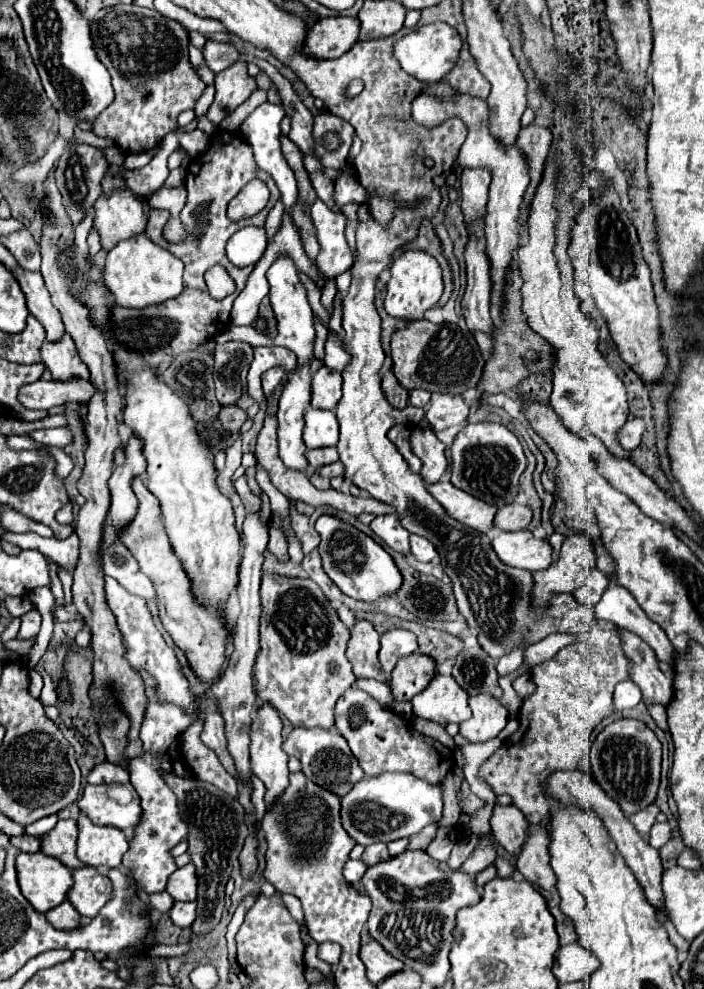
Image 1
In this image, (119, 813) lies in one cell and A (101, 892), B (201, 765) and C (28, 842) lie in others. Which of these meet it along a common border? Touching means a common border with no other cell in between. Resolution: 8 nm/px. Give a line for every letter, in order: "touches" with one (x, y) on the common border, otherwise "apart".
A: apart
B: apart
C: apart

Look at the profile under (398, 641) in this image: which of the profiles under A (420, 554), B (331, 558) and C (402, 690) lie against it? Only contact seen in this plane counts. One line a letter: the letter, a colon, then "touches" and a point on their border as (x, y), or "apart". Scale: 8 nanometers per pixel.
A: apart
B: apart
C: touches (400, 659)

